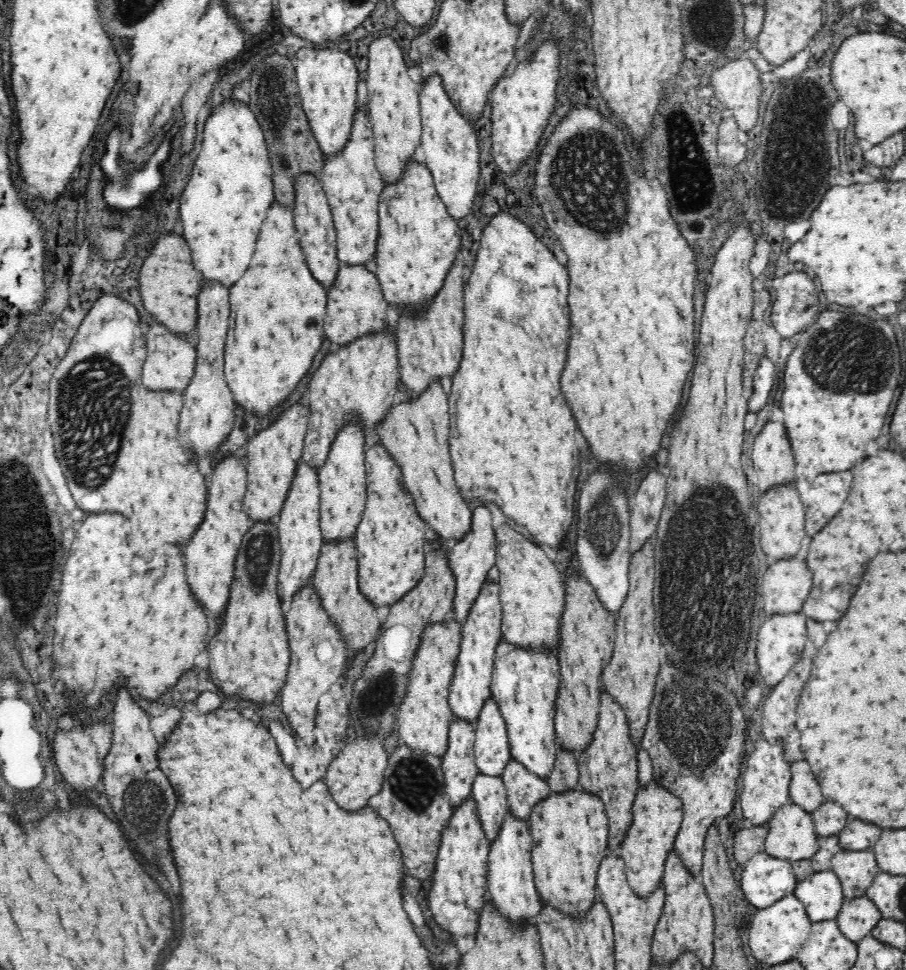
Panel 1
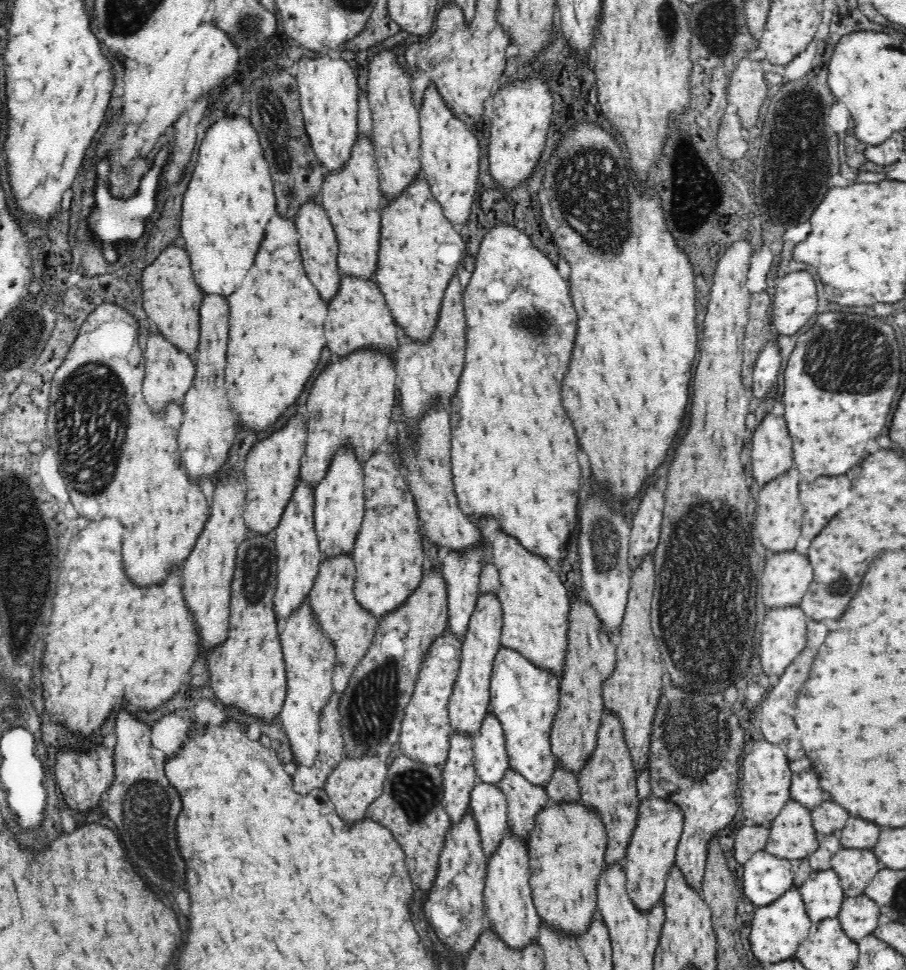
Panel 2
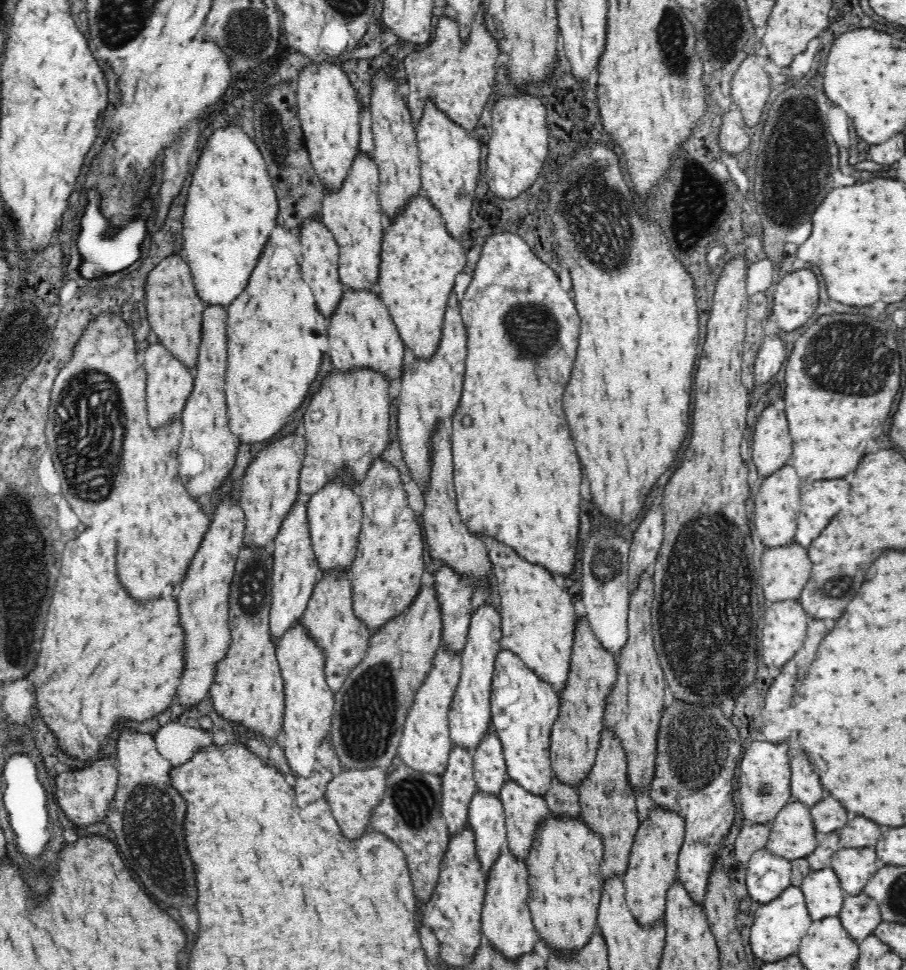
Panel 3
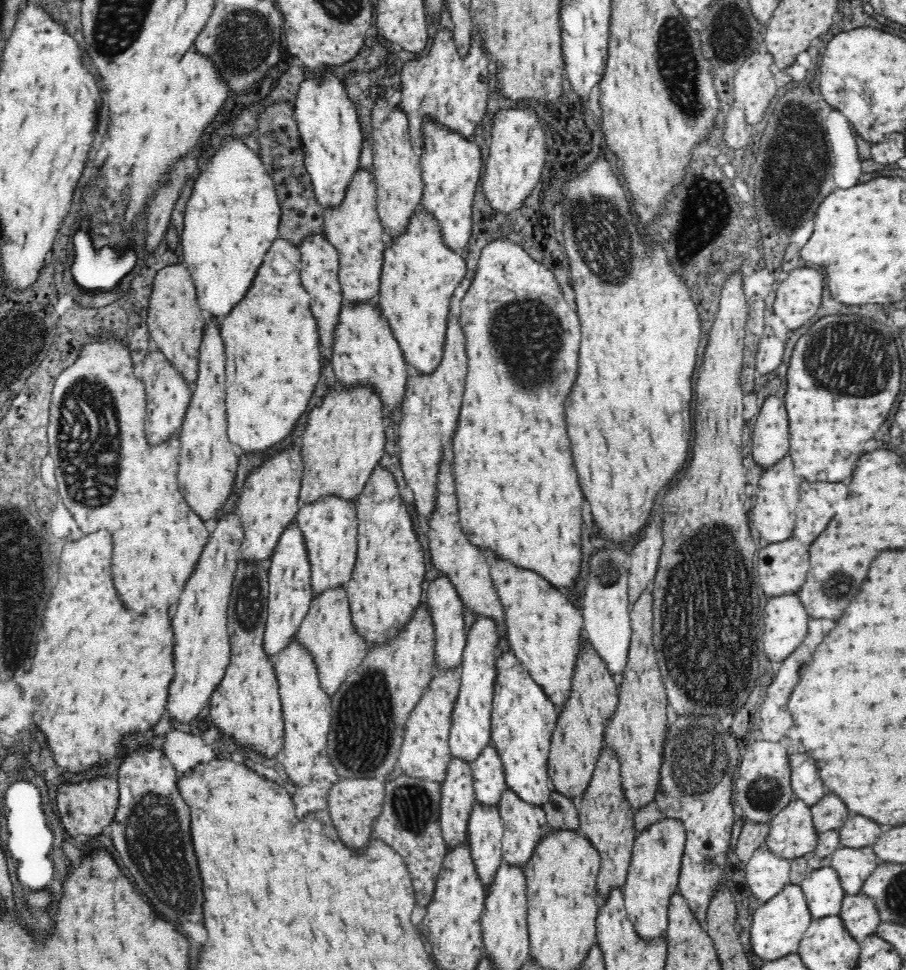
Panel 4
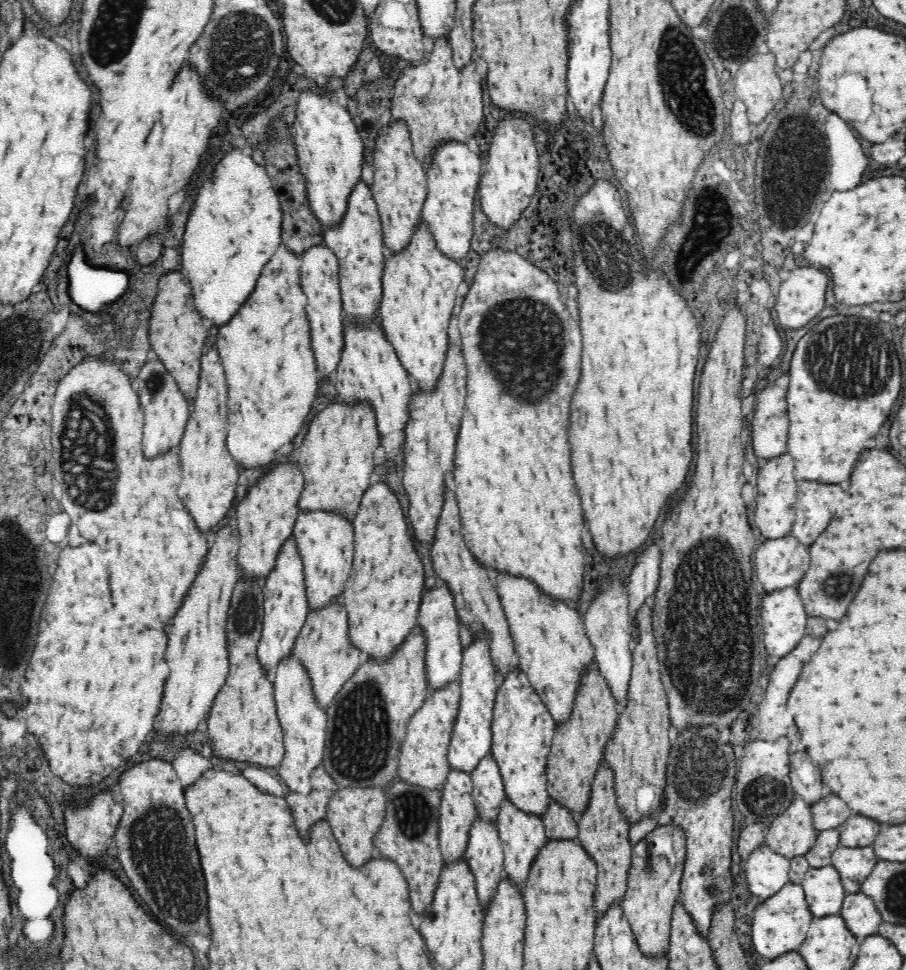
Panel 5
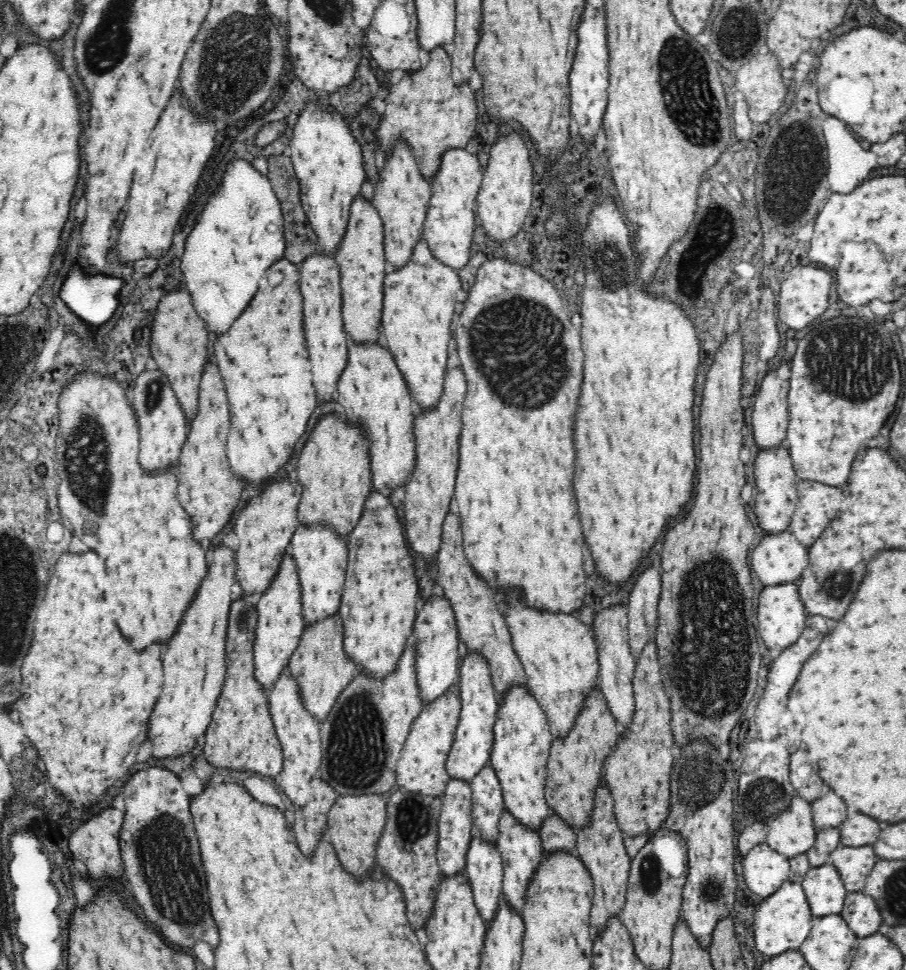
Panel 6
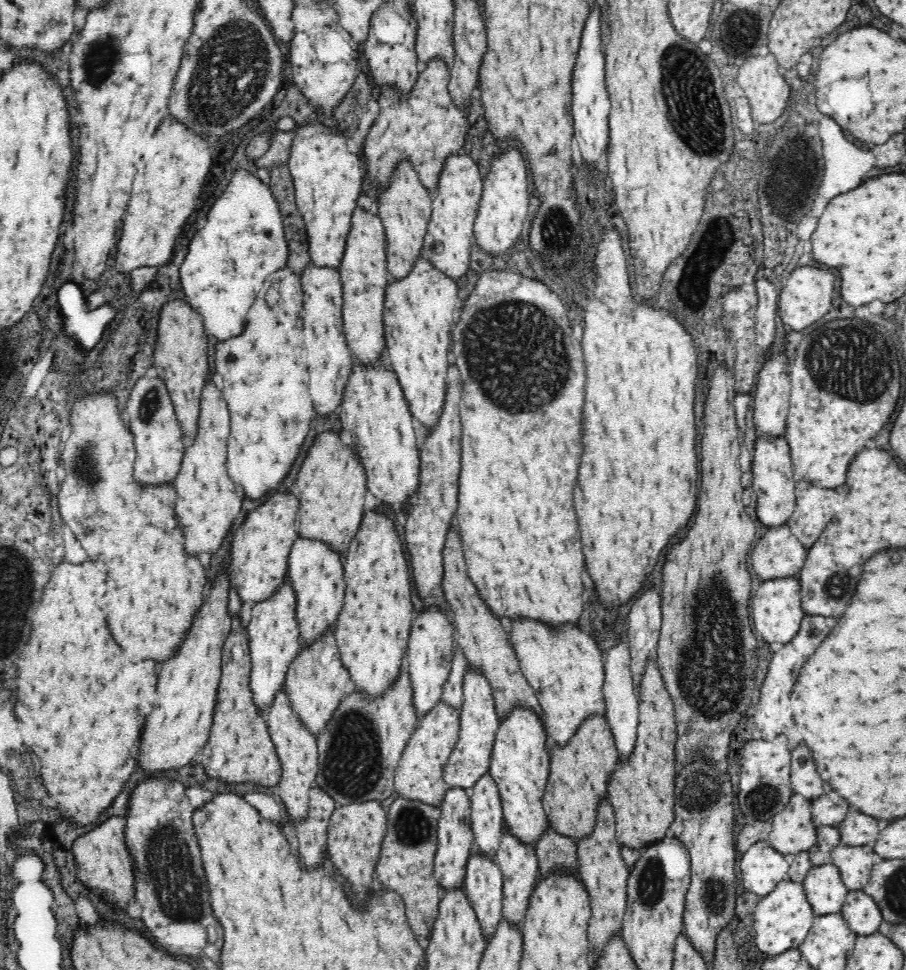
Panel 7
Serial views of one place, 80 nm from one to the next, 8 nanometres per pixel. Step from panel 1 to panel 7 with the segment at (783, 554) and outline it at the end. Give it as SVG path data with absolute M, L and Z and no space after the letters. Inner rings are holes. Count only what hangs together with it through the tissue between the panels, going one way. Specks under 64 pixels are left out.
M756 435L752 456L752 488L757 496L756 514L758 520L766 528L778 528L787 524L796 508L797 480L794 480L790 452L786 440L774 440L774 444L766 444L766 438Z

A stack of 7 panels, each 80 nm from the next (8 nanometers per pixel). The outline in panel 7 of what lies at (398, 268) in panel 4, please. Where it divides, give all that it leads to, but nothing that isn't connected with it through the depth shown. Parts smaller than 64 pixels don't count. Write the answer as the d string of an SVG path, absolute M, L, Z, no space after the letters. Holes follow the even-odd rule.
M420 254L411 266L410 272L400 280L389 280L385 289L385 305L383 308L383 331L385 332L385 358L396 371L404 395L410 405L410 413L425 429L436 424L437 416L442 412L446 390L446 372L448 370L448 355L451 351L451 330L453 326L454 309L458 305L458 284L448 273L434 267L428 257Z

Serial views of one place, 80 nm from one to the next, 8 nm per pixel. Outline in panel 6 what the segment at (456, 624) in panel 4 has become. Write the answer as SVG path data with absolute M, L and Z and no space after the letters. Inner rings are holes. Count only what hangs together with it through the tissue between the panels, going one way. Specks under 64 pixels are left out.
M443 596L428 598L417 614L414 636L417 644L417 675L424 704L442 696L452 684L458 684L459 635L450 599Z

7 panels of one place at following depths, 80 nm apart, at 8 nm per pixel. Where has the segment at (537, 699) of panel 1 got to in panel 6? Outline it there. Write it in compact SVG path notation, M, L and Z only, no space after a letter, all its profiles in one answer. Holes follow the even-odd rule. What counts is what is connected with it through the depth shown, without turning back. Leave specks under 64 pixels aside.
M511 685L498 699L496 718L493 724L493 747L489 764L494 767L503 792L504 806L513 812L522 823L540 830L544 819L551 813L550 805L545 797L545 784L550 748L555 737L550 729L548 715L536 700L527 685Z

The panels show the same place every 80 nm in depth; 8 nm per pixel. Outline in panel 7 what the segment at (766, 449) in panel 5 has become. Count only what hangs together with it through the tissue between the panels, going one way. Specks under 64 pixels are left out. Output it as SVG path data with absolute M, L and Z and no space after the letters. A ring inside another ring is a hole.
M784 354L771 355L758 372L753 418L759 438L780 438L786 432L790 378L782 374L780 368L784 368Z

